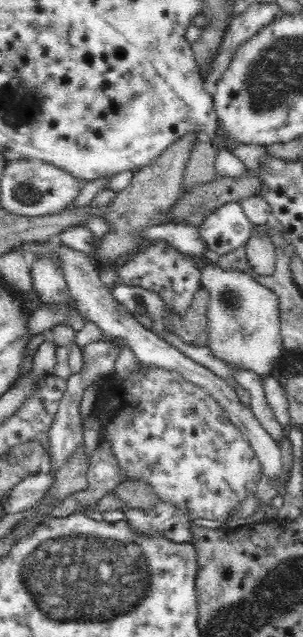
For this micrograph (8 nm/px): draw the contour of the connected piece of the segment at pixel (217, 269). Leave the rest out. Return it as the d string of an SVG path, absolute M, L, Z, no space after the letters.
M203 262L202 283L208 294L206 309L206 347L210 357L223 361L232 367L267 374L281 360L285 353L281 326L281 297L273 289L258 283L246 271L225 270L218 263Z

